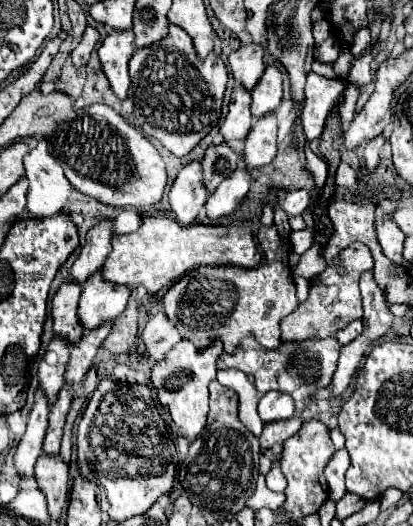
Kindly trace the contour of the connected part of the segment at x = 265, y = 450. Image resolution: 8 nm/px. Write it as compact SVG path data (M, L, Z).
M296 412L294 418L288 418L286 422L264 424L264 430L260 434L262 454L268 456L270 460L280 460L280 452L282 452L284 440L290 438L300 426L302 426L302 418L300 418L298 412Z

